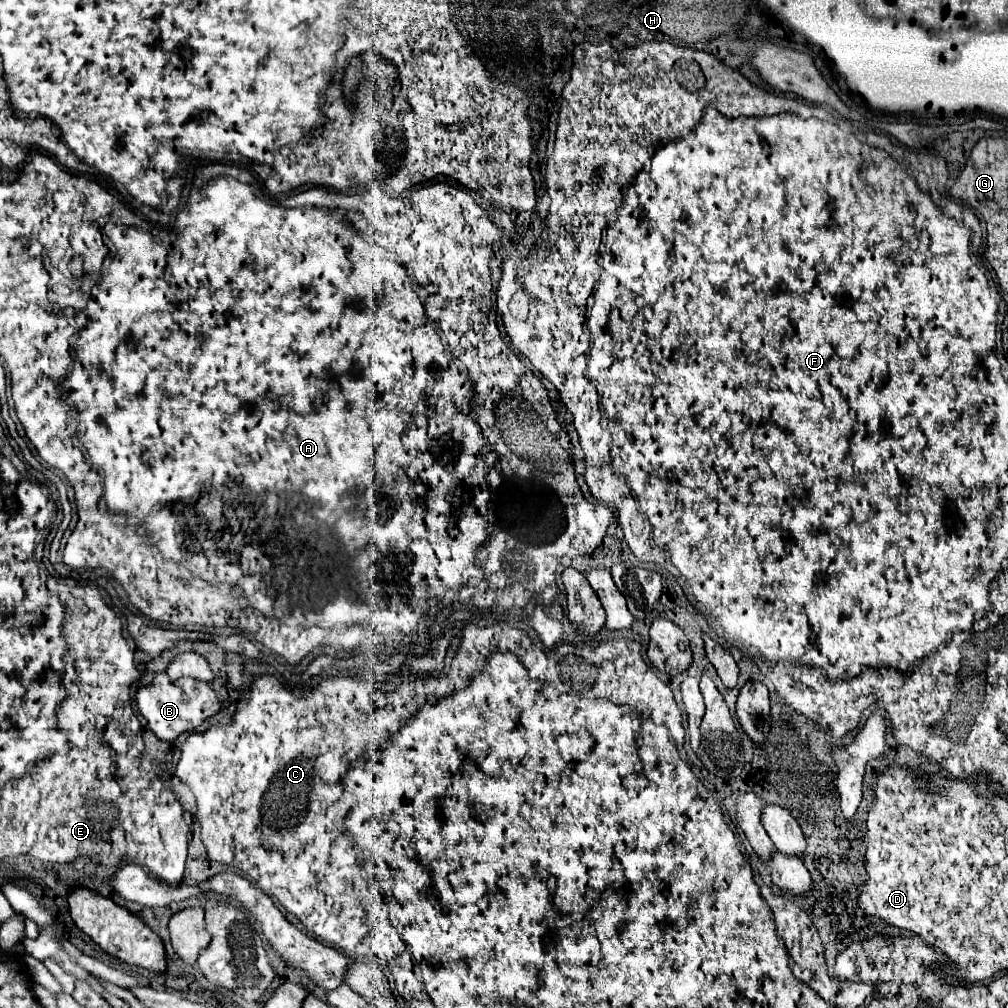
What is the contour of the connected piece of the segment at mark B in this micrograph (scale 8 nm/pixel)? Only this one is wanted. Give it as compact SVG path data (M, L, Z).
M156 673L150 685L140 687L136 695L136 703L138 703L138 711L148 721L148 727L162 741L176 741L180 733L194 731L208 717L220 711L218 697L210 685L202 681L194 681L194 679L180 679L176 683L170 683L166 673Z

